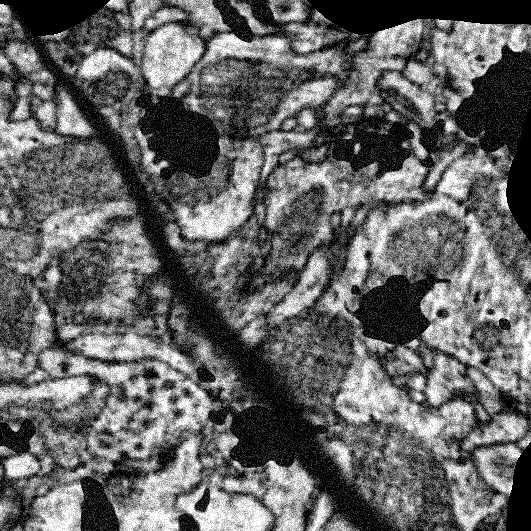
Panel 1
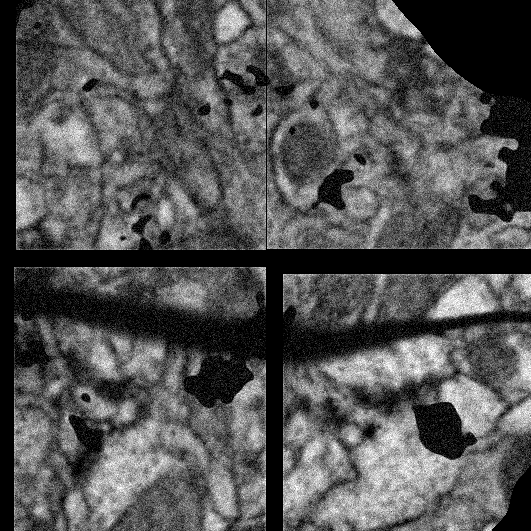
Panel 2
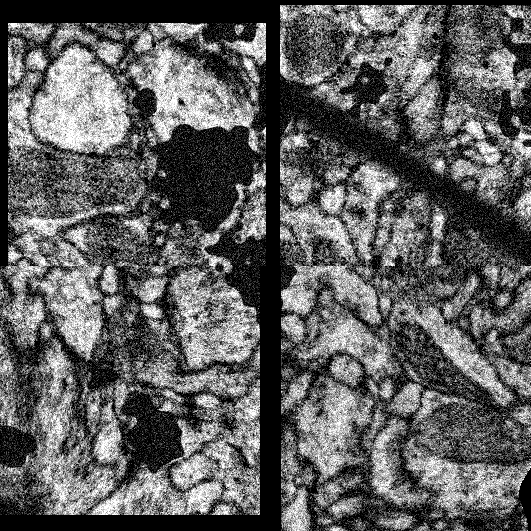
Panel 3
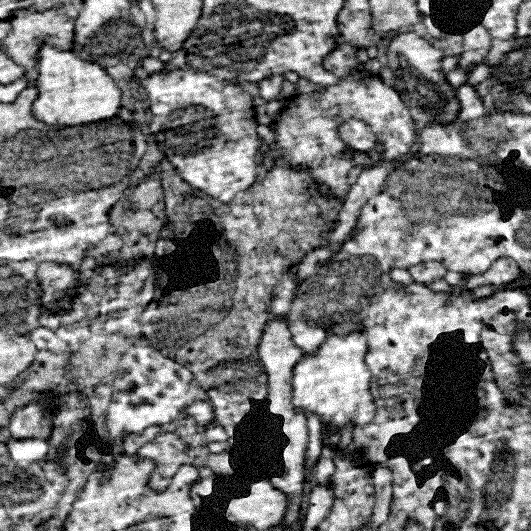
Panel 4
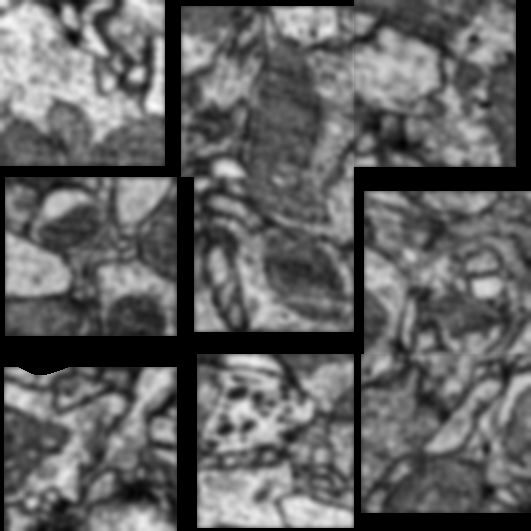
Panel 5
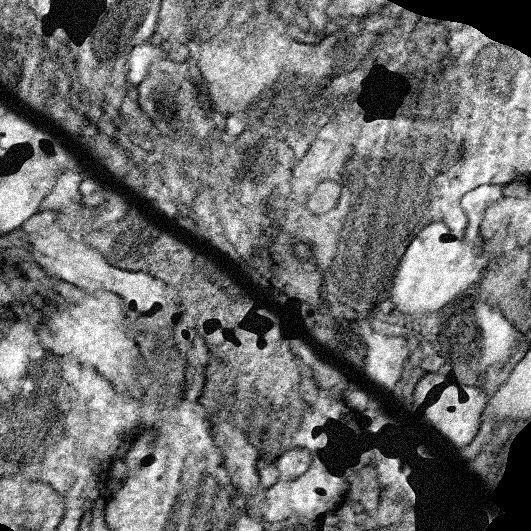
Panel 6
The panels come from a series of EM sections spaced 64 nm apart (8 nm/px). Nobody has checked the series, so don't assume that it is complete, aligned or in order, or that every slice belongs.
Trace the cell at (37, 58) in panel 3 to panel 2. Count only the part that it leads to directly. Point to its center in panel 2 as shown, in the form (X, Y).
(508, 303)

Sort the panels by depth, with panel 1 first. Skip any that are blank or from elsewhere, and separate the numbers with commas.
1, 5, 4, 6, 2, 3

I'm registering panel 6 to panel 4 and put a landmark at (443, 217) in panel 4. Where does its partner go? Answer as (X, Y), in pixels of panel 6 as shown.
(175, 505)

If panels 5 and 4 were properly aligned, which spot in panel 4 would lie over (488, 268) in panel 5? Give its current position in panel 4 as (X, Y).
(31, 436)

